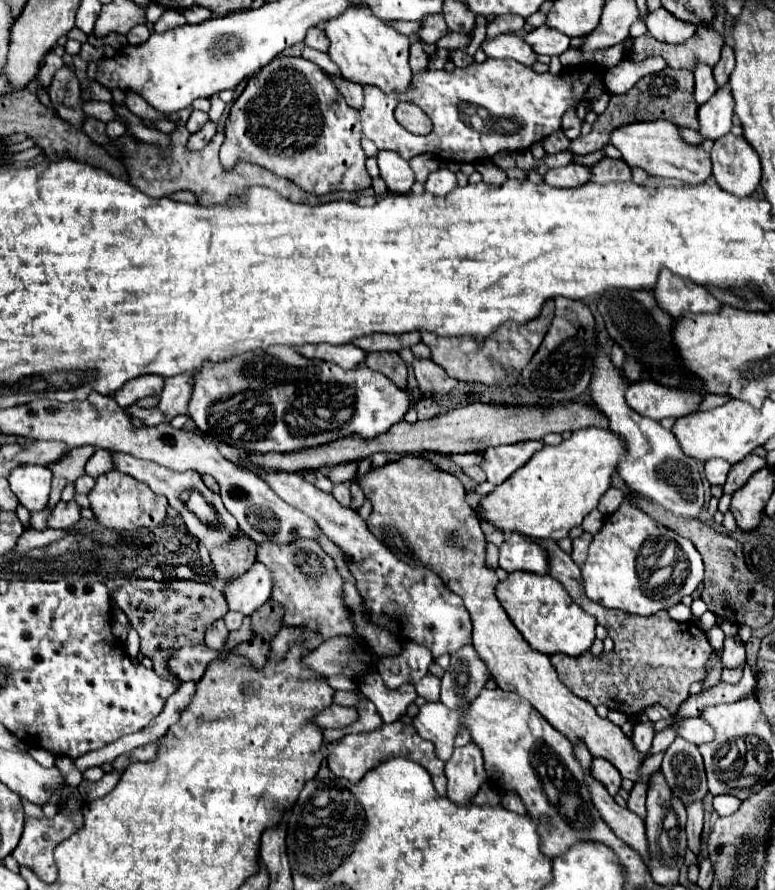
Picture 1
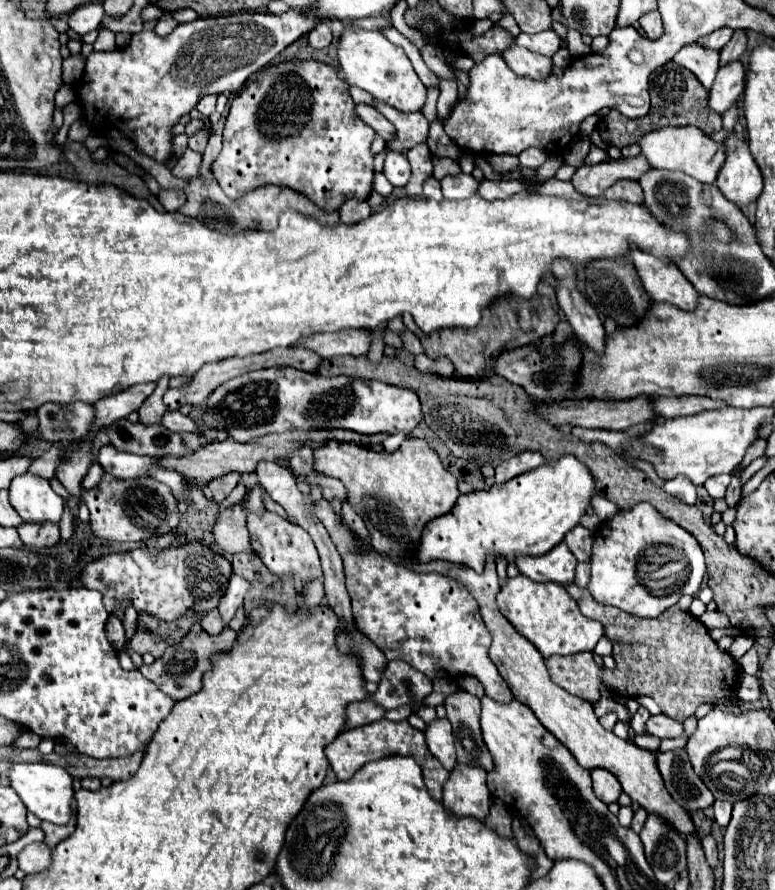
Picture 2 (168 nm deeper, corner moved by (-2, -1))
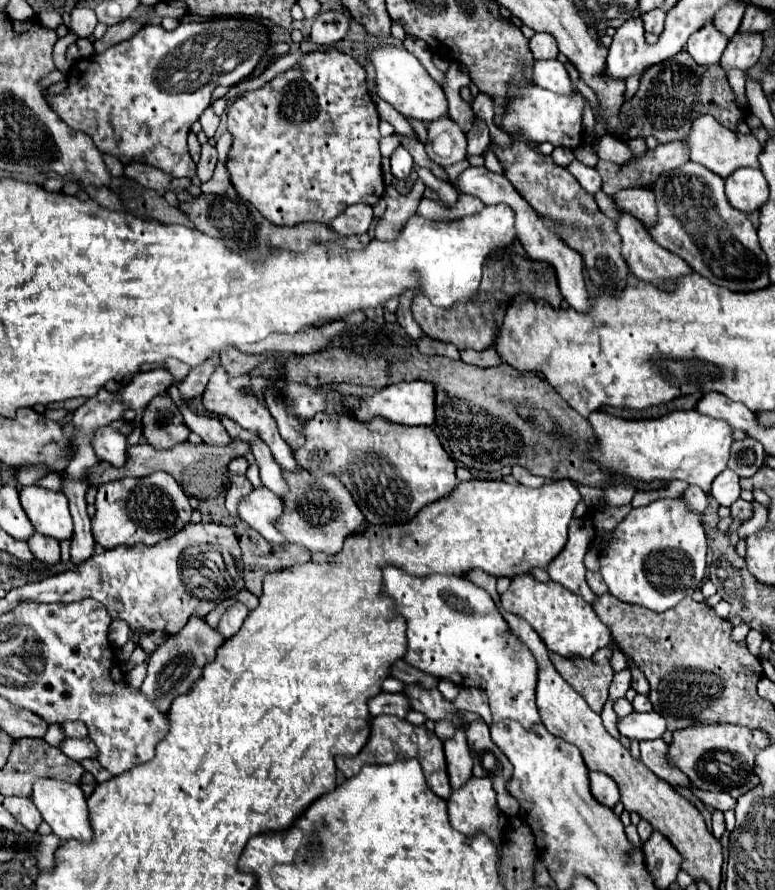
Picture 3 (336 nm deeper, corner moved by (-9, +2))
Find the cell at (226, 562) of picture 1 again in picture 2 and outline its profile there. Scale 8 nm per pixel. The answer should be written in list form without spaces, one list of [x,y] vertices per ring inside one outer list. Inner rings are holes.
[[[237,504],[219,516],[213,528],[215,546],[219,554],[239,554],[251,550],[251,536],[247,530],[247,512]]]

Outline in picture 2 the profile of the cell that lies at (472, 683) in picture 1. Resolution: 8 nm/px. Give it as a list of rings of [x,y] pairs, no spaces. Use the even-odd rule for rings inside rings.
[[[457,690],[457,694],[449,694],[445,698],[445,710],[447,720],[453,724],[457,760],[491,770],[493,768],[491,754],[483,744],[479,728],[479,712],[481,712],[479,698],[467,694],[465,690]]]

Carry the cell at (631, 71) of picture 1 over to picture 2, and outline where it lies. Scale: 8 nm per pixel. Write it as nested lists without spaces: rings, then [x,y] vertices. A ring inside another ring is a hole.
[[[687,44],[675,54],[673,62],[691,70],[697,76],[697,80],[703,84],[703,88],[711,90],[713,80],[719,72],[719,52],[707,50],[699,44]]]

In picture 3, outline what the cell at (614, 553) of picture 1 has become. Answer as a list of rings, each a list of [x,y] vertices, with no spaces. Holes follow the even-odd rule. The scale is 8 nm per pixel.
[[[658,499],[644,507],[634,507],[614,529],[612,541],[600,551],[600,573],[610,587],[610,593],[624,603],[648,607],[652,611],[668,611],[684,597],[700,589],[706,569],[706,535],[702,519],[692,513],[682,499]]]

